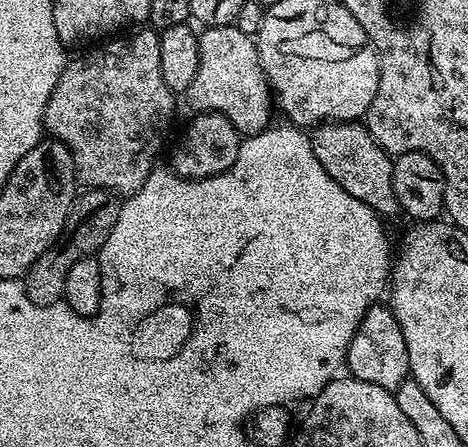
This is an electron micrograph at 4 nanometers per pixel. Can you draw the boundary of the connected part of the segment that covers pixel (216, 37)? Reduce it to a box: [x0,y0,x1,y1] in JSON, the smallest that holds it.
[185,24,273,135]

